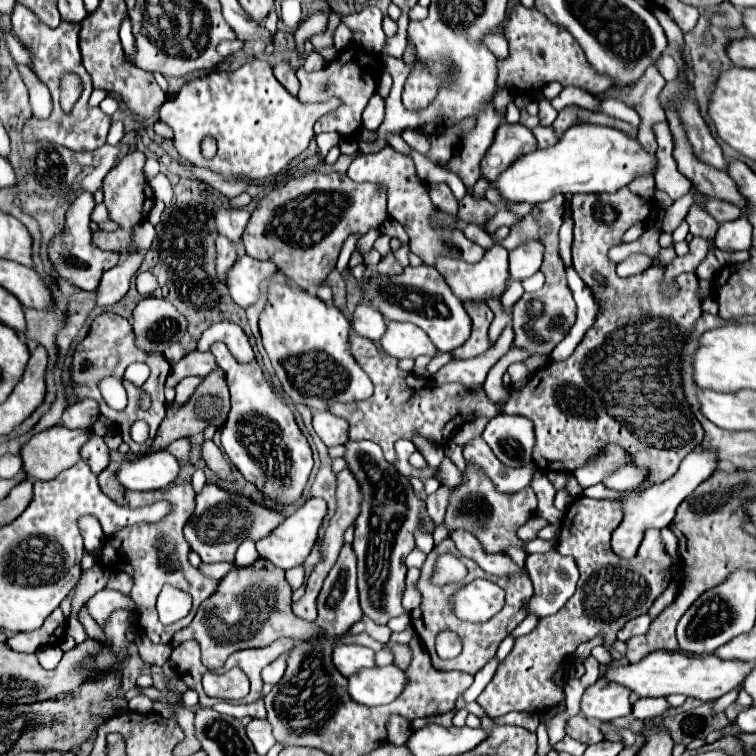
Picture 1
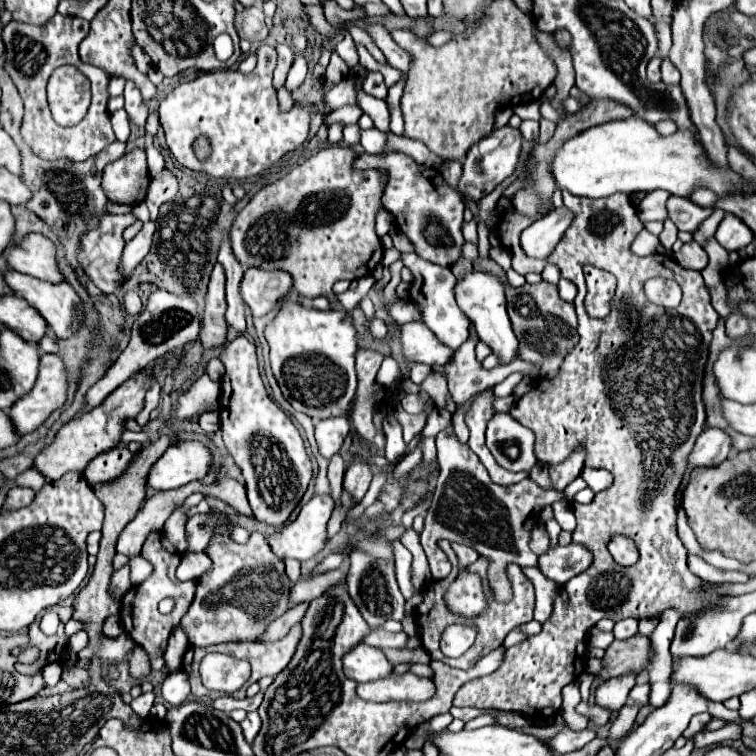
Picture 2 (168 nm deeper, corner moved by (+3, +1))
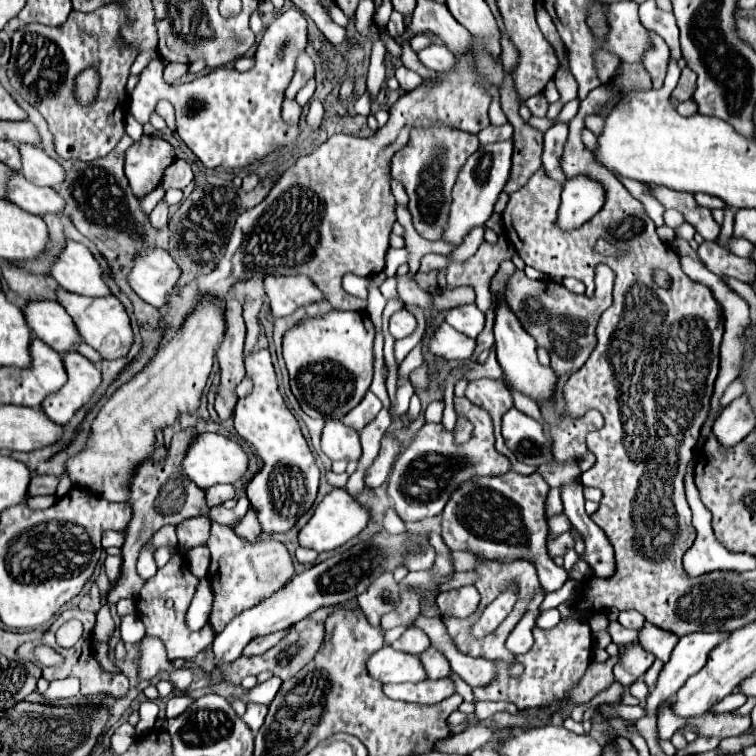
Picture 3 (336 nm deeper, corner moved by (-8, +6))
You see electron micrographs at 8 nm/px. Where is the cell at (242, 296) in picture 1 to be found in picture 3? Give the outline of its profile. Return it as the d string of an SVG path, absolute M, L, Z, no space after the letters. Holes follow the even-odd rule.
M267 276L265 292L269 298L269 306L273 316L289 316L297 308L307 304L327 302L325 294L311 282L311 278L299 276Z

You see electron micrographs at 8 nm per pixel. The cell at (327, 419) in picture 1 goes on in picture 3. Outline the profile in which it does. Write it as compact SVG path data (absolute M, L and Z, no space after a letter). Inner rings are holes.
M327 420L321 434L321 450L329 460L359 460L359 434L341 420Z

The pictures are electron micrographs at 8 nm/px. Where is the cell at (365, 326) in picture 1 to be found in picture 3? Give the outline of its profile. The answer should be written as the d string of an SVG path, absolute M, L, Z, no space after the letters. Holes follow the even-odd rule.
M407 308L395 312L395 314L391 316L391 320L389 320L389 332L391 332L391 336L397 338L397 340L413 334L415 328L417 328L417 318L415 318Z

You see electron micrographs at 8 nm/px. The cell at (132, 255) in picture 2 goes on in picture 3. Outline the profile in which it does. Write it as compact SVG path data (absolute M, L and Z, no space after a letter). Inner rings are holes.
M159 202L159 204L153 208L153 212L149 214L149 220L151 220L151 224L153 224L155 228L167 226L167 222L169 222L169 206L167 206L167 202Z

